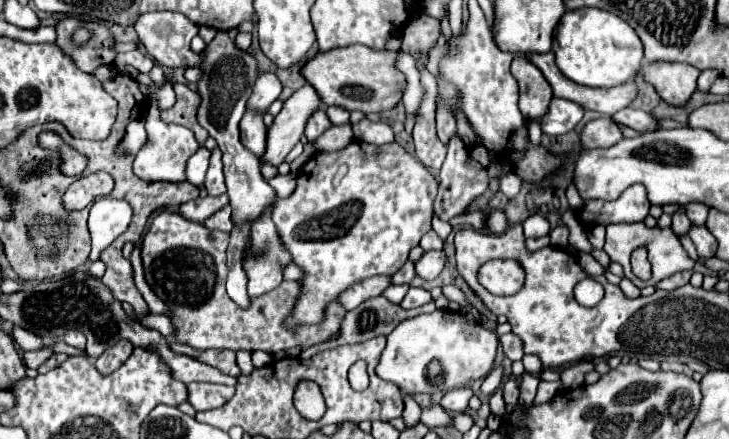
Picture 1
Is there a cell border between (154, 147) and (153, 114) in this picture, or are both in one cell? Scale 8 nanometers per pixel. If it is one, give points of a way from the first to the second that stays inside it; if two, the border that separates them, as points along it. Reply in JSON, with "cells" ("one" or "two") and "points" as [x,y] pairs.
{"cells":"one","points":[[156,132]]}

